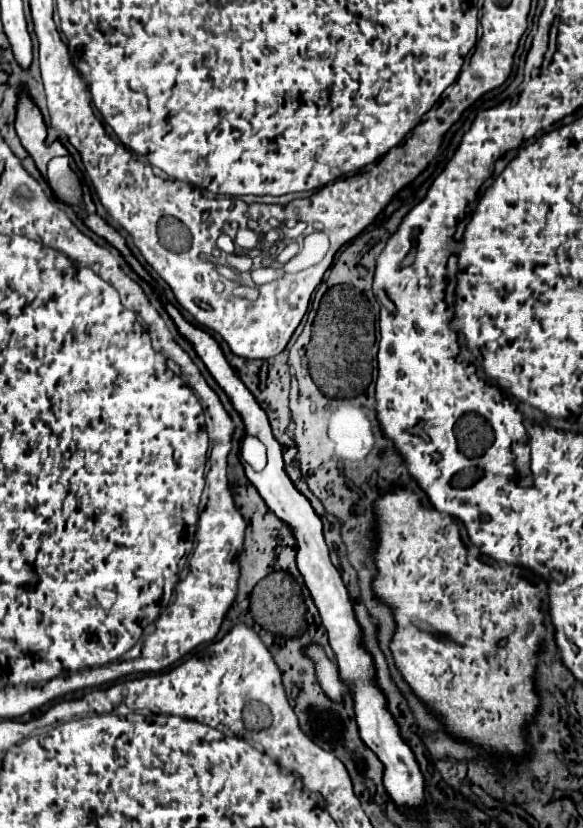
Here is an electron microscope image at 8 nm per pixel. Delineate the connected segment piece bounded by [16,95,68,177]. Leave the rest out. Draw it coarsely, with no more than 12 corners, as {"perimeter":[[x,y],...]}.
{"perimeter":[[28,95],[18,101],[16,133],[42,177],[48,161],[68,155],[46,145],[46,125]]}

